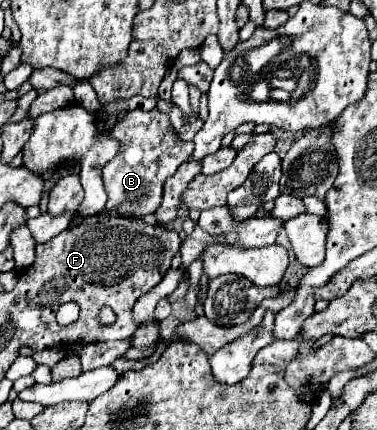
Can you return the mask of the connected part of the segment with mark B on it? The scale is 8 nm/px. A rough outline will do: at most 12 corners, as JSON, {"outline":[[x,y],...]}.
{"outline":[[127,112],[103,168],[105,208],[155,212],[189,160],[168,114]]}

